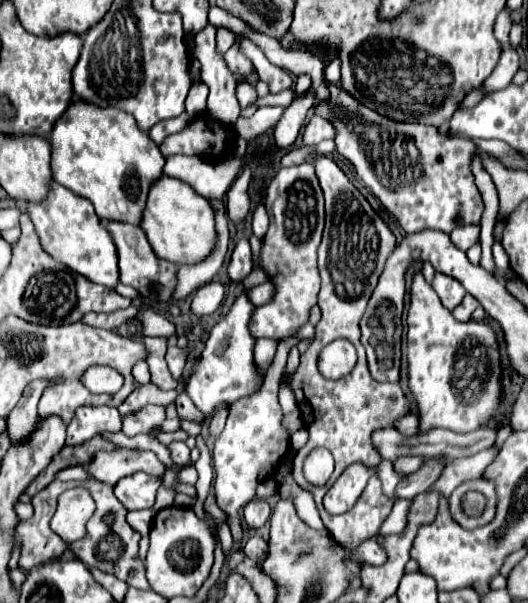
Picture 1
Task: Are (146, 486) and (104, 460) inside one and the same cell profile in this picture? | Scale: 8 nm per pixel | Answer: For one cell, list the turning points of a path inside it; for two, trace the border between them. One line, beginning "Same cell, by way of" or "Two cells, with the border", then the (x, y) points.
Two cells, with the border (112, 486), (115, 486), (119, 479), (138, 472), (148, 473), (153, 477), (162, 479)

